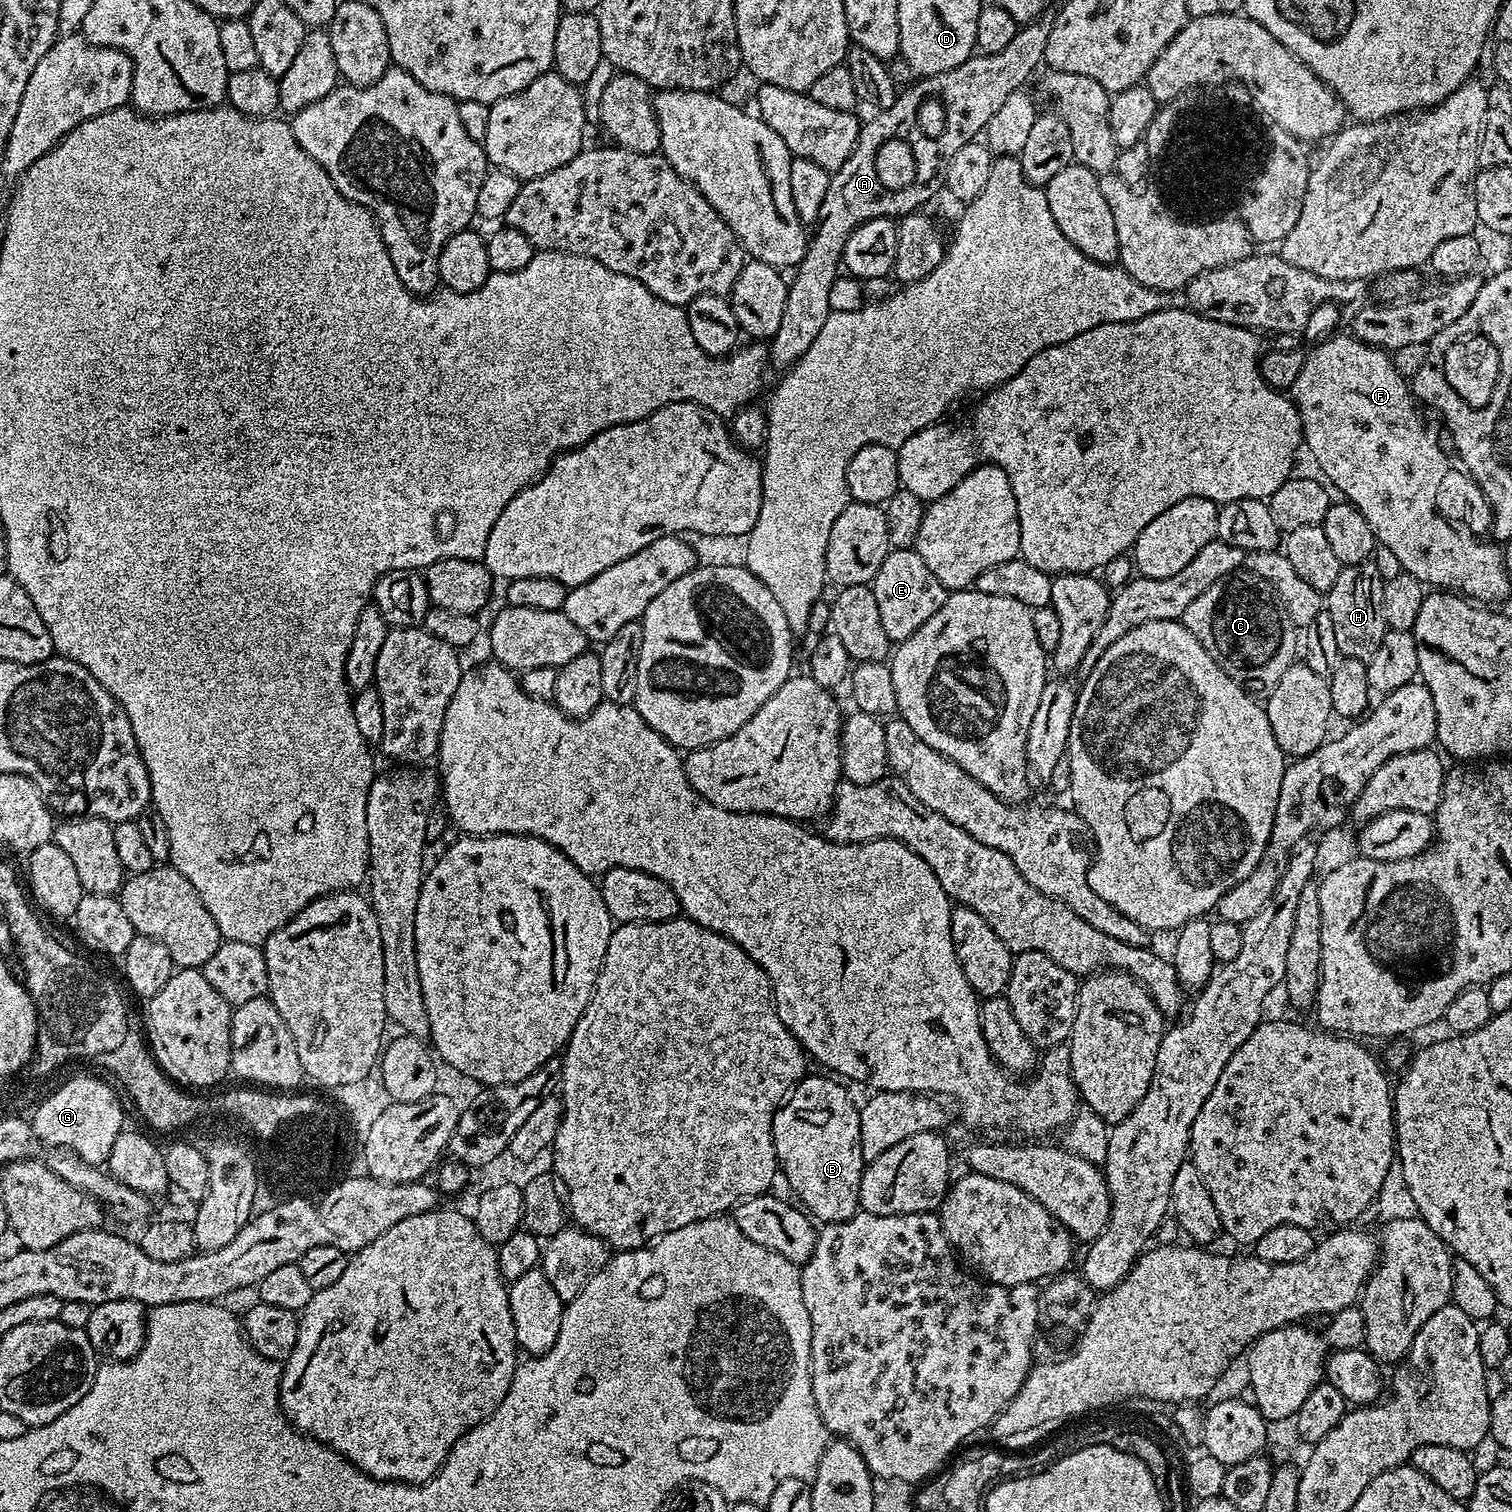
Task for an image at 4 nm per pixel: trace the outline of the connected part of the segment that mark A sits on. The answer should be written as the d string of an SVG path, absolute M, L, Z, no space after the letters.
M1041 18L1033 20L1030 24L1017 27L1014 38L1002 50L998 50L998 54L990 54L989 56L983 54L973 54L966 62L962 62L962 66L958 66L954 70L946 70L937 76L926 76L917 79L911 86L905 87L902 94L897 95L896 100L888 108L881 108L869 120L865 119L860 126L860 133L858 134L858 142L854 146L852 156L846 158L846 162L842 162L842 166L837 172L830 175L830 186L826 190L826 198L822 198L822 210L816 216L816 223L811 229L808 237L808 249L806 254L801 258L799 264L795 265L794 271L791 273L788 280L788 293L786 294L786 306L782 310L782 323L779 324L778 330L770 338L770 360L774 365L784 364L783 366L791 366L800 360L806 354L806 350L810 350L810 345L814 343L814 338L818 338L818 330L822 330L822 326L826 326L826 318L832 312L830 310L830 286L834 286L838 269L841 267L844 258L844 247L848 241L848 235L851 234L858 226L862 226L867 220L874 218L882 218L887 216L889 218L899 218L901 216L909 216L911 212L923 209L924 203L935 194L936 191L941 191L944 175L950 166L950 158L954 158L954 154L958 154L958 150L962 150L962 146L966 146L977 139L976 136L985 131L988 123L994 117L994 114L1001 109L1002 104L1006 102L1010 94L1021 91L1025 87L1024 83L1032 76L1032 71L1036 67L1041 67L1044 51L1046 50L1046 38L1050 38L1050 30L1052 29L1052 21L1048 18Z

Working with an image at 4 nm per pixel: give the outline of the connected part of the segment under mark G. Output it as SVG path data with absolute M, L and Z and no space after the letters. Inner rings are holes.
M76 1076L65 1084L63 1081L31 1113L33 1137L39 1143L41 1140L42 1143L49 1144L49 1149L63 1150L87 1164L107 1165L110 1150L114 1150L114 1142L118 1142L126 1124L117 1089L107 1079L104 1080L99 1080L96 1076Z

